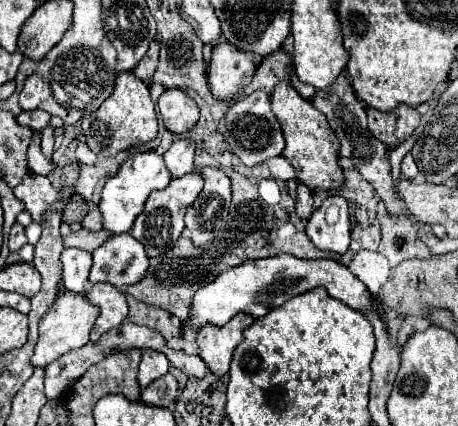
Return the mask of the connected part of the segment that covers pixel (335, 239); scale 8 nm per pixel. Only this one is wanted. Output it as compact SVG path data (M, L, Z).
M339 194L325 198L307 220L307 236L321 250L345 254L351 240L347 200Z

